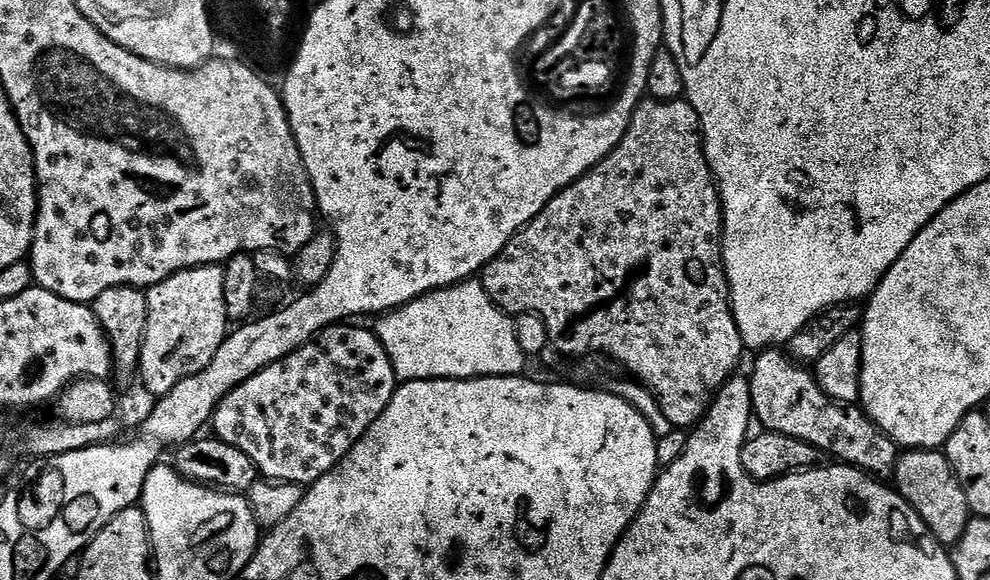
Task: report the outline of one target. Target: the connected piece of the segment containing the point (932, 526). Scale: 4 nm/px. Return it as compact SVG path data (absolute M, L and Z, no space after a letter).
M908 450L896 462L894 487L904 501L922 518L937 542L955 546L964 537L970 519L964 487L956 477L947 455L940 450Z

